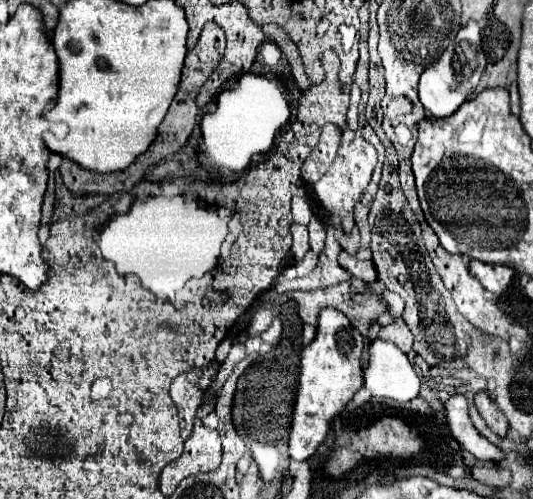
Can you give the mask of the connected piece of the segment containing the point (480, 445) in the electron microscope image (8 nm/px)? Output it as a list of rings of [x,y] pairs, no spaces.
[[[452,395],[448,401],[444,401],[444,407],[446,407],[448,427],[454,439],[458,439],[458,443],[466,451],[490,463],[500,463],[504,459],[504,451],[496,447],[492,441],[488,441],[486,437],[482,437],[478,429],[474,427],[470,413],[468,413],[468,401],[464,395]]]

